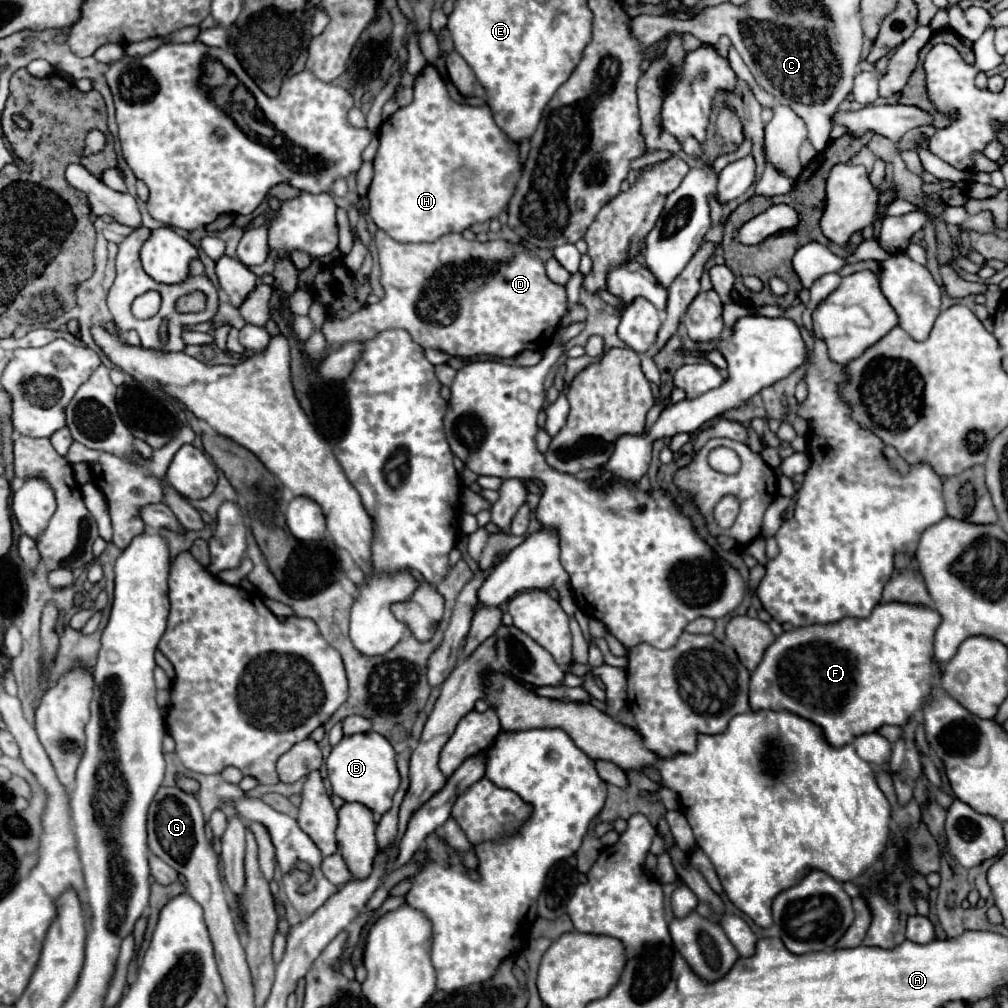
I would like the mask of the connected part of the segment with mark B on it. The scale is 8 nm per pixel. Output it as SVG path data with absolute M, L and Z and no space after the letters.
M363 732L353 736L343 736L343 740L331 750L327 758L327 774L333 786L333 794L341 796L345 802L361 802L375 816L385 814L391 808L393 794L399 788L399 772L395 764L395 750L377 732Z

